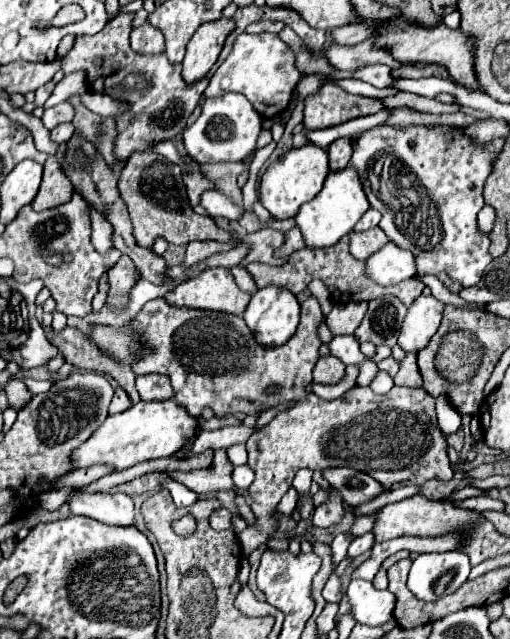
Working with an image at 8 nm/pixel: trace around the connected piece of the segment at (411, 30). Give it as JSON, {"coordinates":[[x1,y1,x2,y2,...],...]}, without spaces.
{"coordinates":[[392,20,390,24,384,24,380,30,380,40,378,46,388,48,392,52,392,56,400,62,420,62,420,64,442,64,448,68,450,76,472,90,480,90,478,82,476,82,476,74,474,74,474,62,472,62,472,38,462,34,460,30,450,30,444,24,436,26,436,28,422,28,416,24,406,24,402,20]]}

